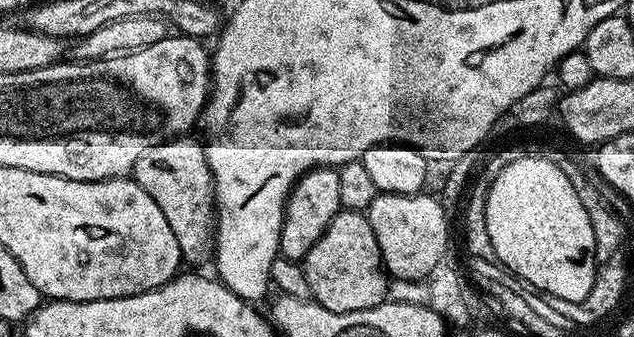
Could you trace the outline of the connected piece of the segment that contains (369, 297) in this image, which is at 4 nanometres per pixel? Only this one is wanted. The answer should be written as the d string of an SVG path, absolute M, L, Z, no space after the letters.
M341 210L336 214L333 222L329 222L329 230L317 238L301 263L305 282L309 282L311 299L325 310L333 310L333 314L369 310L388 299L389 276L383 267L381 246L377 246L373 226L369 226L363 212Z

